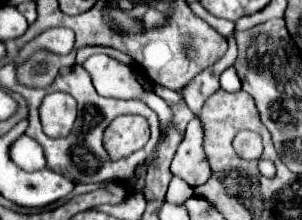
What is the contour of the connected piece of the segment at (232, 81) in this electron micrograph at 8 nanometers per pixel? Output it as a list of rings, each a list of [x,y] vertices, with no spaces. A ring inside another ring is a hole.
[[[233,67],[223,71],[223,75],[221,75],[221,89],[225,89],[225,91],[239,91],[241,89],[241,81],[239,81],[239,77],[237,77]]]

